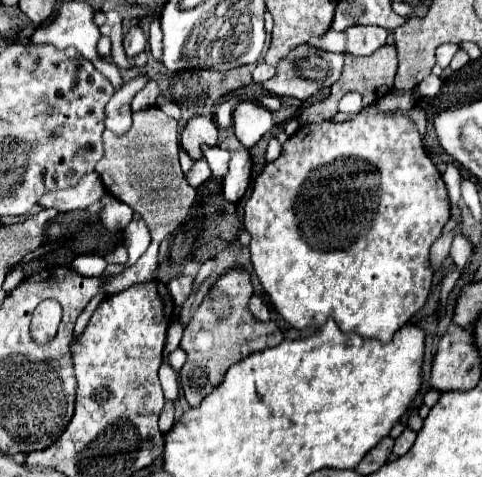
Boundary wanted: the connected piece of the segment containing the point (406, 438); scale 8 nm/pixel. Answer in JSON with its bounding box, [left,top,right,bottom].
[394,427,416,455]

